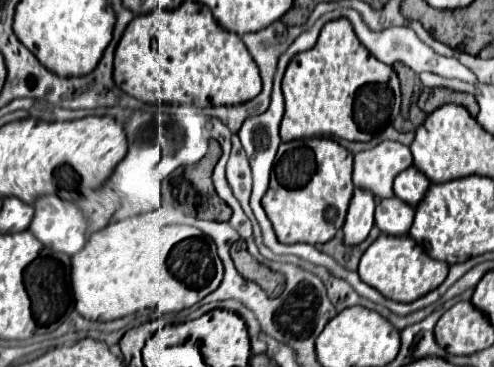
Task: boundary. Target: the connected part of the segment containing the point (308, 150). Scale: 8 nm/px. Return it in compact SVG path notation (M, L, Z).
M313 137L281 143L271 171L263 209L281 243L327 243L343 227L347 205L353 195L353 155L333 139Z

